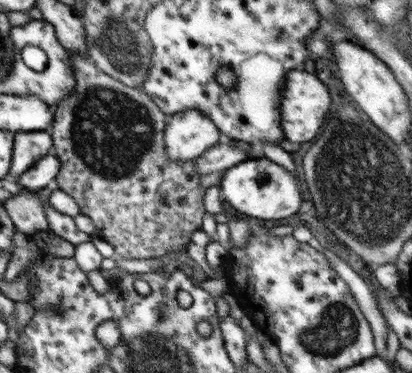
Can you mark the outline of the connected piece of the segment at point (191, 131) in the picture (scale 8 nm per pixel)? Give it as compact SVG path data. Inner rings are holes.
M188 109L168 116L164 149L169 160L193 160L223 139L210 117Z

